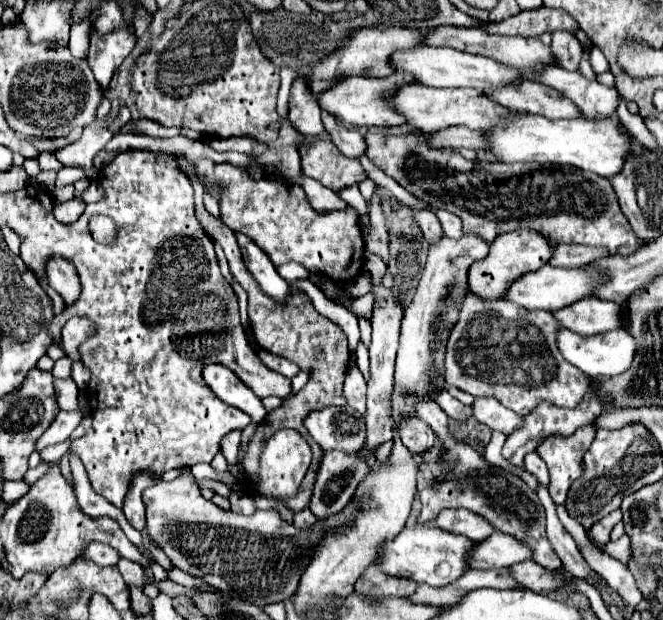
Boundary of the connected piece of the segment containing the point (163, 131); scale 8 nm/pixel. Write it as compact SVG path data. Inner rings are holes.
M138 120L138 122L130 122L122 128L122 132L132 132L132 130L138 130L140 134L146 134L146 136L154 136L154 138L170 138L170 136L176 136L180 130L176 128L162 128L158 122L150 122L150 120Z

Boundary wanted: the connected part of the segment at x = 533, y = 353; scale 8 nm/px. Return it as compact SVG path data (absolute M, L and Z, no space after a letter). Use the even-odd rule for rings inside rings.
M468 294L462 304L458 326L450 332L446 348L446 382L472 394L474 398L492 396L516 414L530 414L540 402L550 402L562 408L576 408L584 394L592 390L592 378L566 362L558 350L556 336L562 324L546 310L526 310L506 300L484 300Z

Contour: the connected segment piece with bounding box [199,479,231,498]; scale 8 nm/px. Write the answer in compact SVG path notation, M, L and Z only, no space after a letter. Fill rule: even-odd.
M204 479L200 481L200 488L211 488L215 491L215 493L228 498L231 494L231 489L228 488L225 484L212 480L212 479Z

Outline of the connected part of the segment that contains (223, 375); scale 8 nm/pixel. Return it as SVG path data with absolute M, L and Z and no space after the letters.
M210 364L204 370L204 380L222 402L250 414L252 422L256 424L264 420L266 410L261 400L258 400L256 394L242 380L238 380L238 376L231 370L220 364Z

